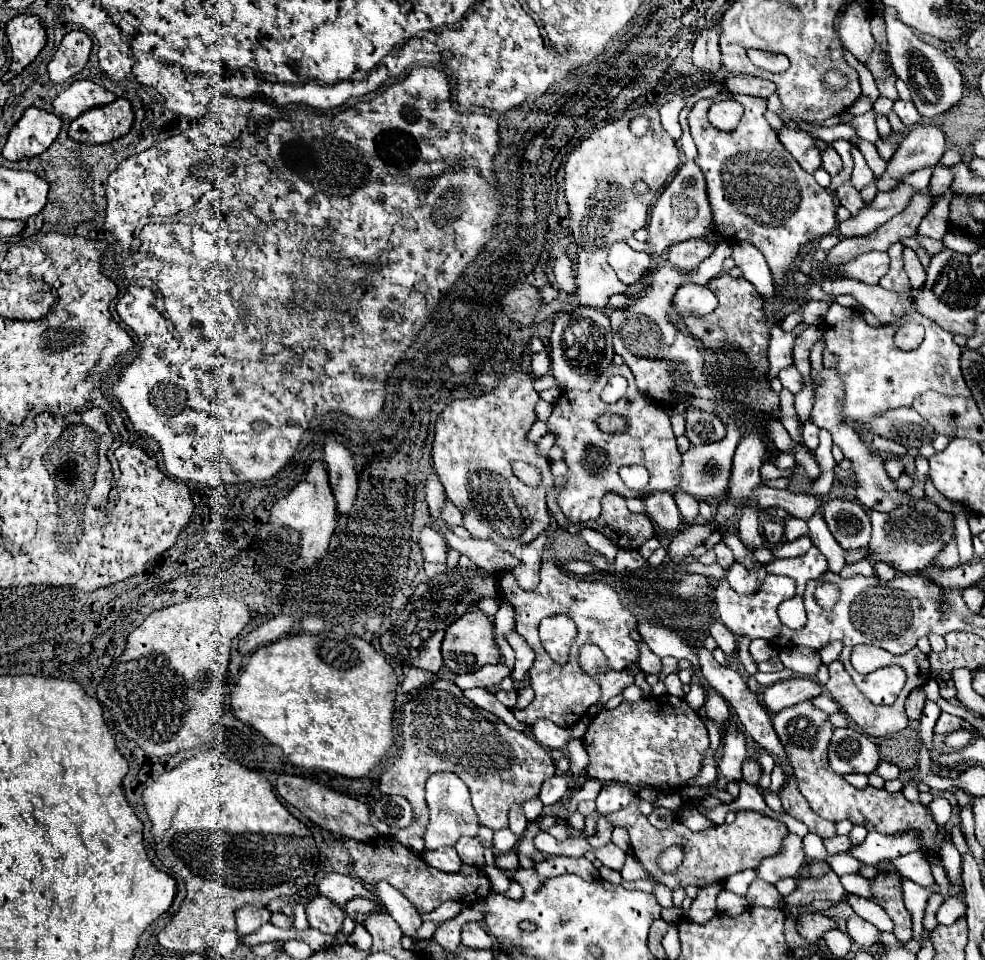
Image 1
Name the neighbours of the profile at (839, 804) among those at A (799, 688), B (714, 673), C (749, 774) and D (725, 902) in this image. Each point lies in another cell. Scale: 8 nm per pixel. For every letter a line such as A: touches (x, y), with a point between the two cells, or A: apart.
A: touches (788, 707)
B: touches (777, 736)
C: apart
D: apart

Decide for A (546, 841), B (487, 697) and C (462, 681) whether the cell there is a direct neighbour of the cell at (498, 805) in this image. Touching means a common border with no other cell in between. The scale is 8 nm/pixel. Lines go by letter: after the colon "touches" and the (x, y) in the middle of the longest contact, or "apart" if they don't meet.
A: apart
B: touches (493, 713)
C: touches (457, 686)

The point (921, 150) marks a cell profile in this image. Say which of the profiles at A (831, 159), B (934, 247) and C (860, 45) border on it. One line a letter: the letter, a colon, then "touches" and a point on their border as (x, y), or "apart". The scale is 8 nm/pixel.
A: apart
B: apart
C: apart

